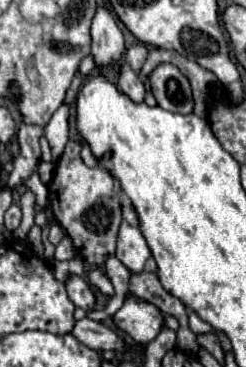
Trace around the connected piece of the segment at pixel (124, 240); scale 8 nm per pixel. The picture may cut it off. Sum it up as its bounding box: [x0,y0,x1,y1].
[115,207,151,273]

